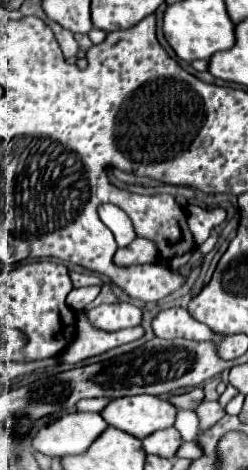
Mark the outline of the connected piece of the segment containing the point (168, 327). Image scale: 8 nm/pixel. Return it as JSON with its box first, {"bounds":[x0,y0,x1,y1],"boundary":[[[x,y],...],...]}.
{"bounds":[155,308,213,340],"boundary":[[[185,308],[163,310],[155,316],[155,336],[159,338],[189,338],[189,340],[211,340],[213,332],[191,318]]]}

